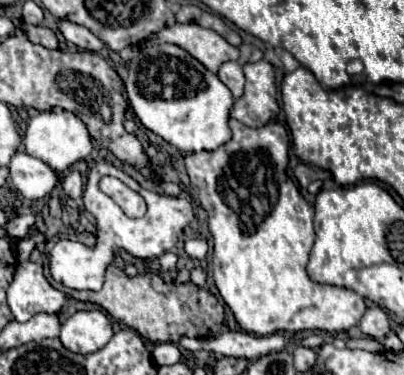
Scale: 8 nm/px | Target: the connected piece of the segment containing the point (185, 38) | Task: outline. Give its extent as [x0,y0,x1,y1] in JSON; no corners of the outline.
[147,23,239,73]

